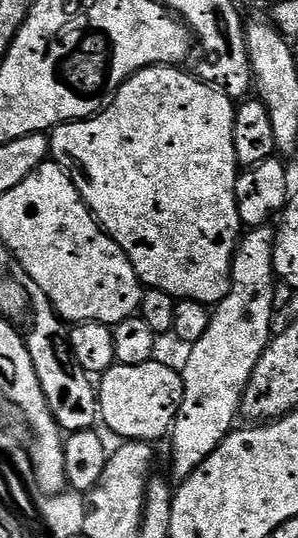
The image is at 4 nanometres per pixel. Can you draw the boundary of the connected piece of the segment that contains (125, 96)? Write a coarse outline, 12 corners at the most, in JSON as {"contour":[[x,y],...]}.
{"contour":[[131,75],[50,158],[175,300],[220,303],[241,238],[236,104]]}

